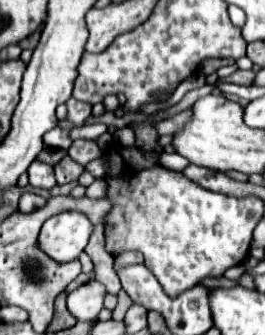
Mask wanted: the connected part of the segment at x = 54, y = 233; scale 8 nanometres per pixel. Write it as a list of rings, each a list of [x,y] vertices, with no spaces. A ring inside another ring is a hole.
[[[62,211],[42,225],[38,241],[52,259],[72,261],[88,245],[92,233],[94,225],[82,211]]]

